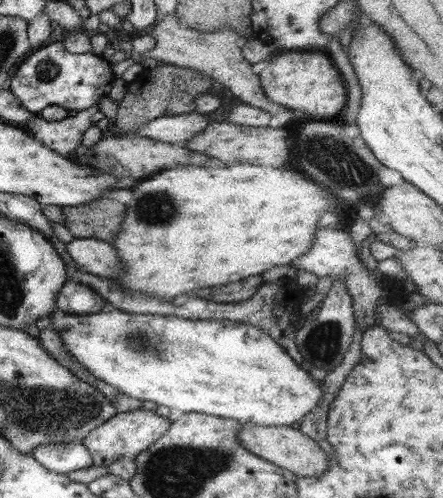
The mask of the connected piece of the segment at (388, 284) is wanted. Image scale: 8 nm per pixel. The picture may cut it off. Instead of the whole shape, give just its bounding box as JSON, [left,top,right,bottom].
[290,225,408,331]

